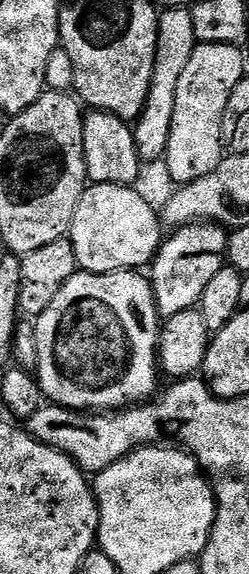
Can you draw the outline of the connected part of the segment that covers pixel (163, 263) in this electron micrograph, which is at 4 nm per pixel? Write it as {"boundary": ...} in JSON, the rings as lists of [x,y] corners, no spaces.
{"boundary":[[[189,222],[178,227],[178,232],[173,232],[164,237],[161,247],[158,248],[156,256],[151,261],[153,268],[153,280],[151,276],[151,295],[154,305],[162,317],[168,318],[186,311],[187,304],[183,301],[188,298],[189,291],[193,288],[193,283],[197,280],[197,275],[201,272],[201,263],[208,256],[222,255],[223,238],[221,242],[222,230],[213,222]]]}

